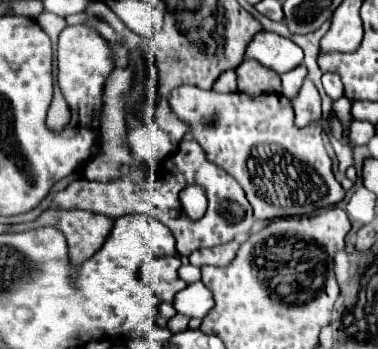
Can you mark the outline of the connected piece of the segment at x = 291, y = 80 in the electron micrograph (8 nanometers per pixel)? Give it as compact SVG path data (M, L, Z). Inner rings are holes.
M301 65L301 67L297 67L297 69L293 69L293 71L285 73L285 75L281 75L281 83L283 83L283 91L281 93L285 97L293 99L293 95L297 95L297 91L301 89L301 83L303 83L305 75L307 75L305 65Z

